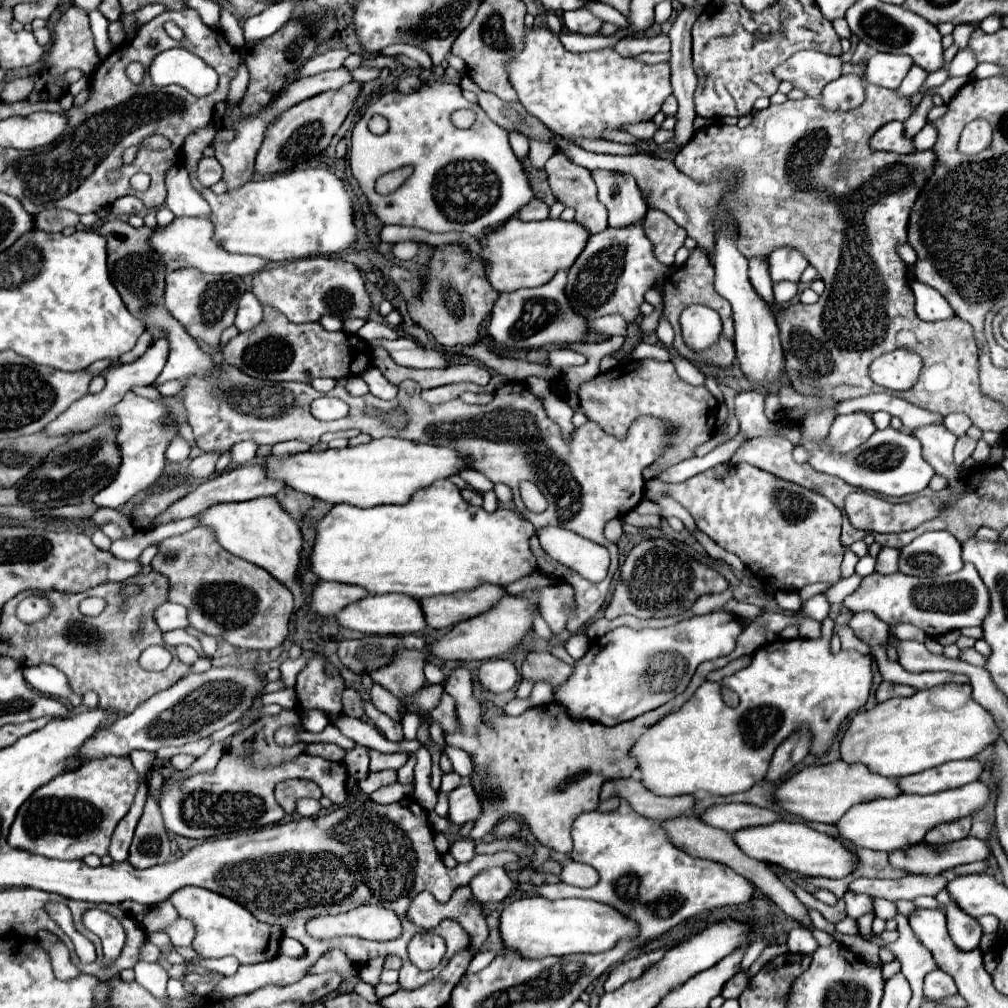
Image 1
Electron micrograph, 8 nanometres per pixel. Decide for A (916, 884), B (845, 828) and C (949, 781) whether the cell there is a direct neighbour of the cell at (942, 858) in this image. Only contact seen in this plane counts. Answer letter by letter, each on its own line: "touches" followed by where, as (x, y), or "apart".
A: touches (923, 875)
B: touches (906, 847)
C: apart

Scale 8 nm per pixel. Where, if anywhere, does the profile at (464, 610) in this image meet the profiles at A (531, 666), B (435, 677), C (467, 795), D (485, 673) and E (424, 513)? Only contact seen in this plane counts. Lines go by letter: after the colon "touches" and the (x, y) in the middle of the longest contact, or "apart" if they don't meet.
A: apart
B: apart
C: apart
D: apart
E: touches (461, 590)

